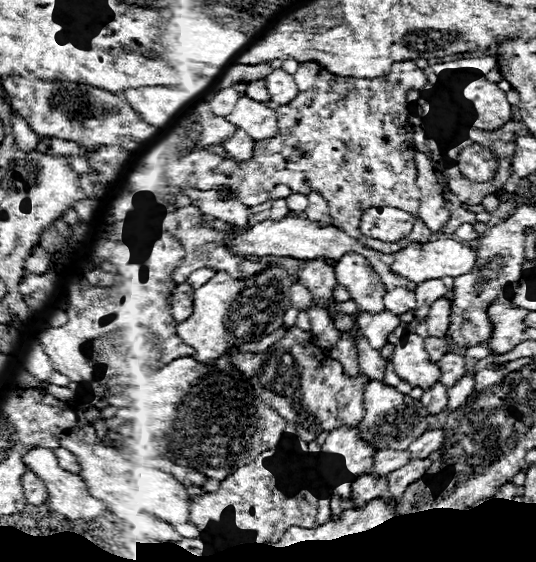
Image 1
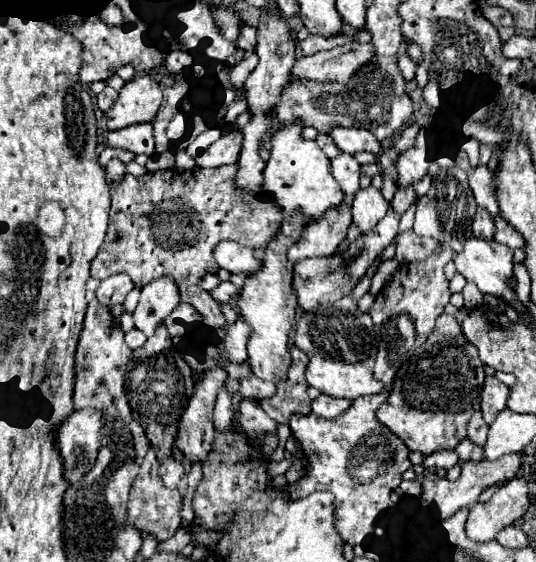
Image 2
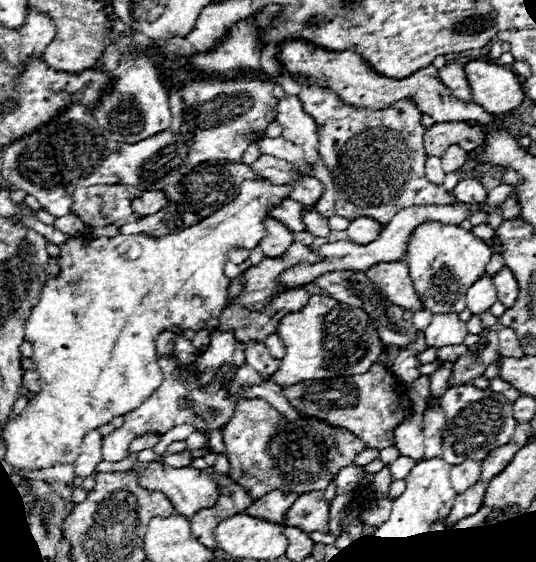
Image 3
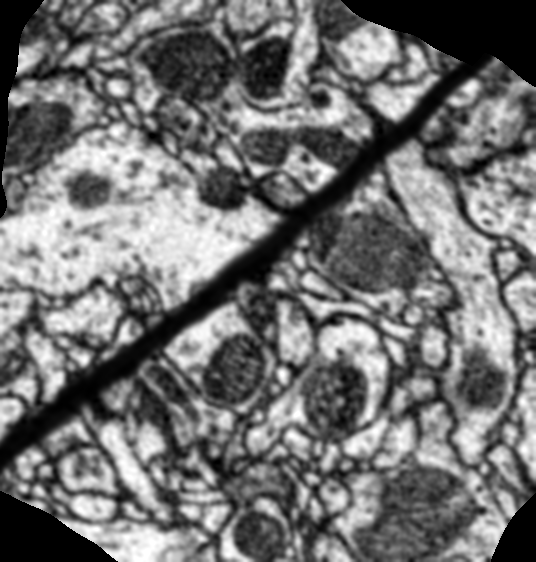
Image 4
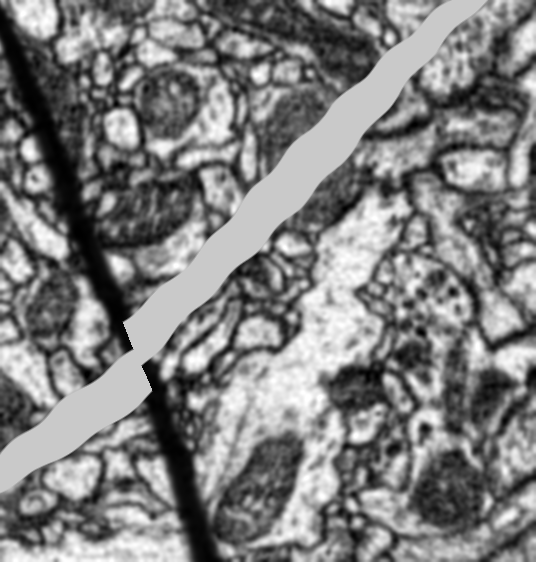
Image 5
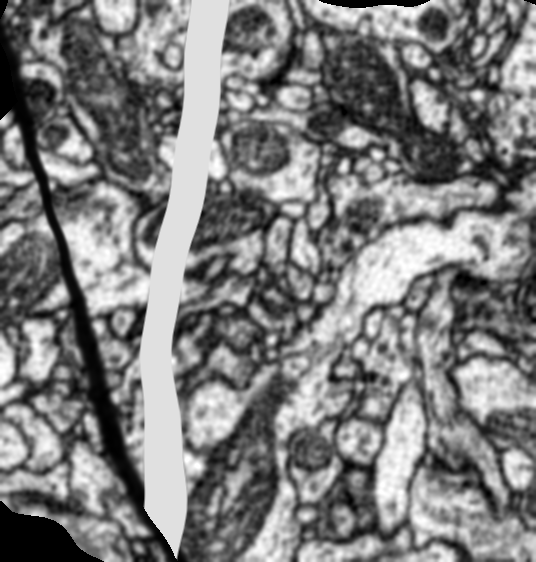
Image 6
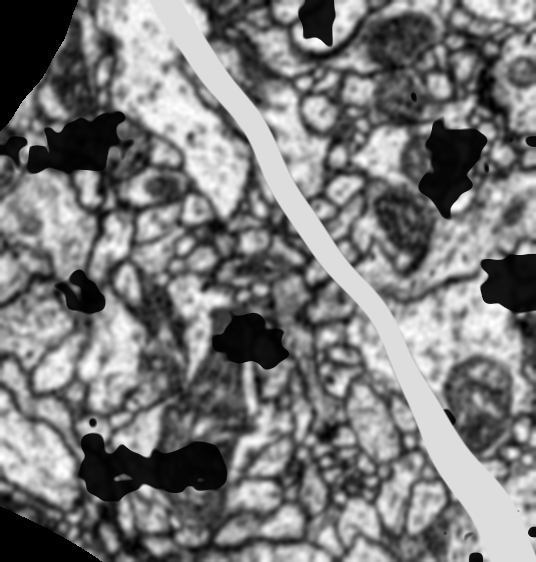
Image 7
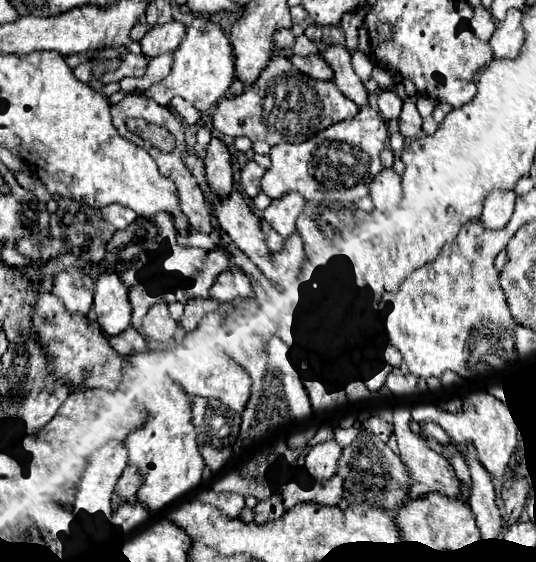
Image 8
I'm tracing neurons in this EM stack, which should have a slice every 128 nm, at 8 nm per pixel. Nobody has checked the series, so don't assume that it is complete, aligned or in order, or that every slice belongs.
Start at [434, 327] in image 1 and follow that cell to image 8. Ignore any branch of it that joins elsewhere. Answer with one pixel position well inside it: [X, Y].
[315, 66]

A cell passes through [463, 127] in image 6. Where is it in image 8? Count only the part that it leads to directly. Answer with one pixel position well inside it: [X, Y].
[161, 39]

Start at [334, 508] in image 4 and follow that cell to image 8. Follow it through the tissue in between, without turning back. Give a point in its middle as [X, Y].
[410, 121]

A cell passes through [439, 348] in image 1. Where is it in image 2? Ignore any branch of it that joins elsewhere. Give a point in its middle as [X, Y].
[390, 157]

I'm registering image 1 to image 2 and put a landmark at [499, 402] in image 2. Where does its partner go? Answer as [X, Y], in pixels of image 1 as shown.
[188, 482]

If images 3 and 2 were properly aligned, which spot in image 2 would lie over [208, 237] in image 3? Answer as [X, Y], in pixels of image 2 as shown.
[206, 400]

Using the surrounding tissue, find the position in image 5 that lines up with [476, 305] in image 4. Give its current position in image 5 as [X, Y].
[305, 23]

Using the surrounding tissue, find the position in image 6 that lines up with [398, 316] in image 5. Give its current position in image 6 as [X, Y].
[367, 384]

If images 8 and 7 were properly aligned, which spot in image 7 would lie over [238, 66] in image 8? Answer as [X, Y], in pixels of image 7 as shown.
[369, 50]

